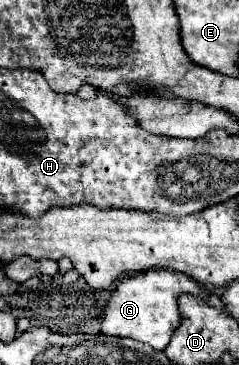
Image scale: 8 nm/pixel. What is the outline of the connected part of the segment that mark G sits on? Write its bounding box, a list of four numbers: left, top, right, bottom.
[102,269,222,349]

